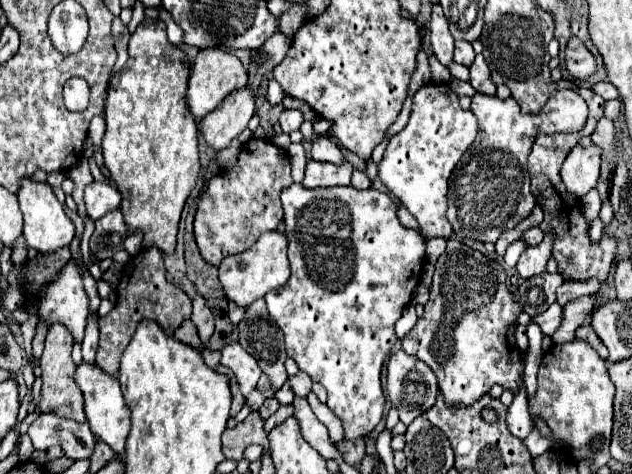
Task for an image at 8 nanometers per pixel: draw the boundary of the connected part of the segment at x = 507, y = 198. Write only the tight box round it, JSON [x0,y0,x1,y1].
[448,89,588,243]

